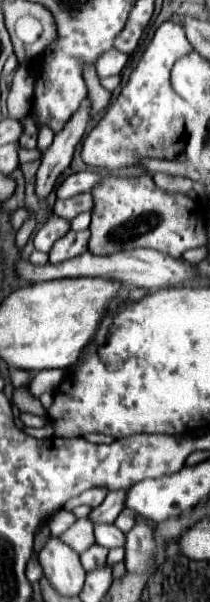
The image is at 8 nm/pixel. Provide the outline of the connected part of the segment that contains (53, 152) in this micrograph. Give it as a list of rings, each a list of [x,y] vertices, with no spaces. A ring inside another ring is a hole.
[[[85,97],[83,105],[79,105],[79,113],[75,113],[75,117],[67,121],[67,127],[63,127],[63,131],[55,133],[51,147],[41,157],[41,167],[37,171],[37,195],[47,197],[53,191],[57,177],[69,167],[75,145],[81,141],[85,133],[89,113],[91,113],[91,99]]]

